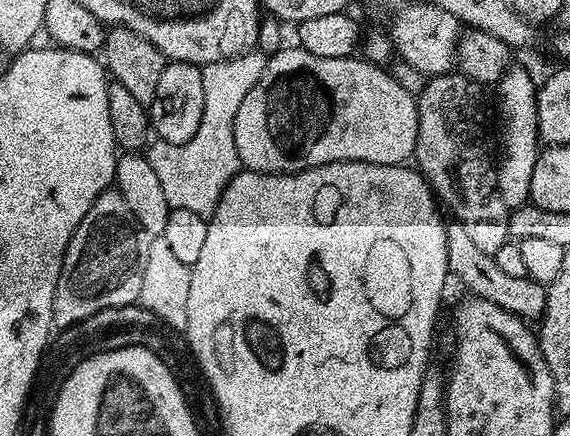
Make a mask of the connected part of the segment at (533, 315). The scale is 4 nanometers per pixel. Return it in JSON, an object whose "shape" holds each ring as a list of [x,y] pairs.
{"shape":[[[450,220],[446,224],[447,231],[447,263],[450,274],[474,297],[482,297],[499,307],[503,307],[508,313],[513,313],[517,317],[529,323],[540,322],[545,315],[545,295],[546,286],[530,277],[519,279],[518,277],[507,275],[500,269],[499,263],[493,261],[493,255],[487,251],[479,251],[475,243],[471,243],[471,238],[467,236],[467,230],[458,223]]]}

